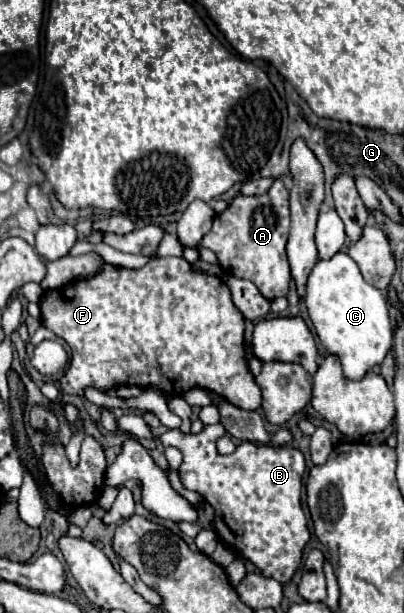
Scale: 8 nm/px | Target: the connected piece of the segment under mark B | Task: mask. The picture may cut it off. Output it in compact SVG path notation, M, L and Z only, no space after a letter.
M213 424L205 426L199 434L167 430L157 440L163 446L177 446L183 452L179 466L181 482L187 490L201 494L215 510L213 526L219 540L229 548L237 548L263 576L275 578L285 586L301 566L303 548L311 538L301 508L305 456L297 448L253 442L241 442L233 454L223 456L215 448L219 436L221 424Z

